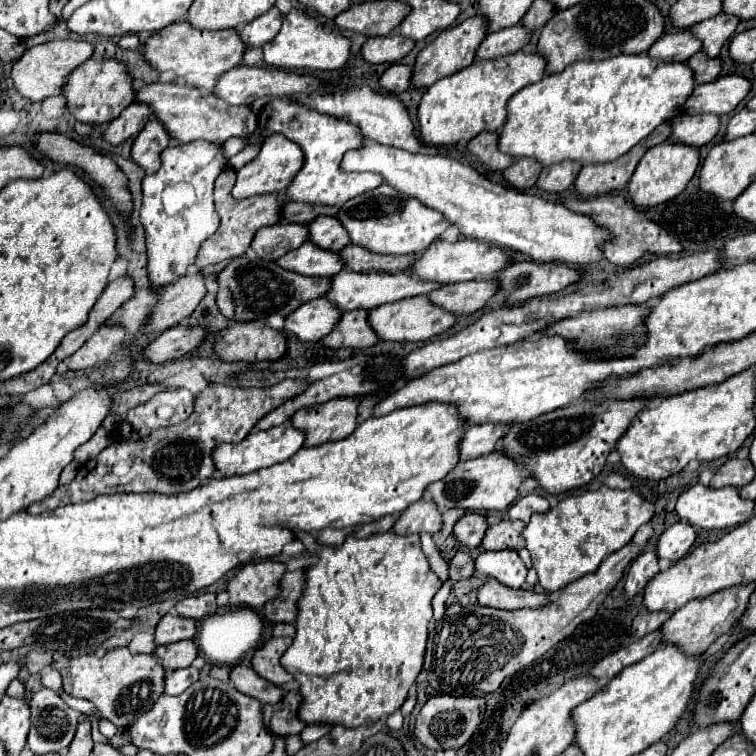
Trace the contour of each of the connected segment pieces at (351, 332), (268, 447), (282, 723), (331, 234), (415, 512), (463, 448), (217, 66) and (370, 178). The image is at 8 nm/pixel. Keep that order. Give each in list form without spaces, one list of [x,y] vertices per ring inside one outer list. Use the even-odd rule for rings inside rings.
[[[368,310],[344,312],[336,330],[322,338],[322,344],[328,348],[368,348],[378,342],[380,338],[368,324]]]
[[[292,420],[280,424],[280,426],[274,426],[266,432],[258,432],[258,434],[248,434],[240,444],[220,444],[212,458],[216,460],[216,468],[226,472],[228,476],[234,476],[234,474],[248,474],[248,472],[254,472],[254,470],[260,470],[260,468],[268,468],[272,464],[278,464],[278,462],[284,462],[288,460],[290,456],[294,456],[302,446],[304,446],[304,432],[294,428],[292,426]]]
[[[288,692],[286,698],[274,706],[264,706],[264,724],[276,736],[300,734],[306,724],[298,718],[298,706],[302,704],[300,692]]]
[[[318,216],[310,224],[310,240],[320,248],[332,248],[334,252],[340,252],[340,248],[350,244],[348,232],[340,228],[340,220],[334,216]]]
[[[418,500],[412,508],[404,510],[402,516],[394,524],[394,532],[398,534],[436,534],[442,530],[442,512],[432,504],[432,500]]]
[[[476,424],[466,430],[466,436],[460,444],[460,460],[472,460],[496,450],[498,440],[508,432],[506,424]]]
[[[174,22],[154,36],[146,40],[144,46],[148,62],[158,70],[166,72],[172,70],[178,74],[178,78],[186,80],[188,86],[200,86],[206,90],[212,90],[216,86],[216,80],[228,72],[232,66],[242,64],[242,56],[246,52],[244,42],[238,38],[238,32],[234,28],[224,32],[200,32],[198,28],[192,28],[192,24],[186,22]]]
[[[270,98],[262,108],[260,128],[264,130],[264,136],[282,132],[286,138],[296,142],[304,152],[304,166],[296,174],[294,182],[288,186],[288,200],[342,206],[350,198],[384,184],[384,178],[376,174],[340,170],[340,160],[344,152],[364,146],[364,136],[360,134],[360,128],[348,120],[320,114],[292,98]]]

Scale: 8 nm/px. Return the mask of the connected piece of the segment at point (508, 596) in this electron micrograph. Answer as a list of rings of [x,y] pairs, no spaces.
[[[486,580],[478,588],[478,602],[482,606],[502,608],[502,610],[518,610],[518,608],[540,608],[548,604],[548,596],[536,594],[530,590],[512,590],[500,584],[498,580]]]

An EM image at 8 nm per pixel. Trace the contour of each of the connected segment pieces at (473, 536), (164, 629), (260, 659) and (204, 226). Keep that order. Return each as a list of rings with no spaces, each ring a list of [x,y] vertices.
[[[466,512],[454,526],[454,536],[460,544],[468,546],[468,548],[478,548],[484,532],[488,528],[486,516],[484,514],[476,514],[476,512]]]
[[[164,614],[154,632],[158,646],[188,640],[188,638],[194,638],[194,634],[196,634],[196,622],[174,614]]]
[[[270,638],[266,644],[262,644],[252,658],[252,668],[256,674],[266,678],[272,684],[288,684],[292,682],[292,676],[280,666],[280,656],[286,650],[286,638]]]
[[[206,140],[190,144],[168,146],[162,152],[162,166],[154,174],[146,174],[142,180],[142,208],[140,222],[146,232],[148,254],[148,280],[152,290],[160,290],[184,276],[188,266],[194,264],[196,252],[202,242],[218,228],[220,216],[214,208],[214,180],[226,168],[222,146]]]

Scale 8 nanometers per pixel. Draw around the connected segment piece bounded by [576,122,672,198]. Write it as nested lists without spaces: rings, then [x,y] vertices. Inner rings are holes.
[[[666,122],[666,124],[658,126],[646,140],[636,144],[628,154],[620,156],[620,160],[614,160],[610,164],[586,164],[586,166],[582,166],[582,170],[576,178],[578,194],[588,198],[588,196],[598,196],[598,194],[622,190],[630,182],[644,152],[660,142],[666,142],[670,136],[672,136],[672,128]]]

